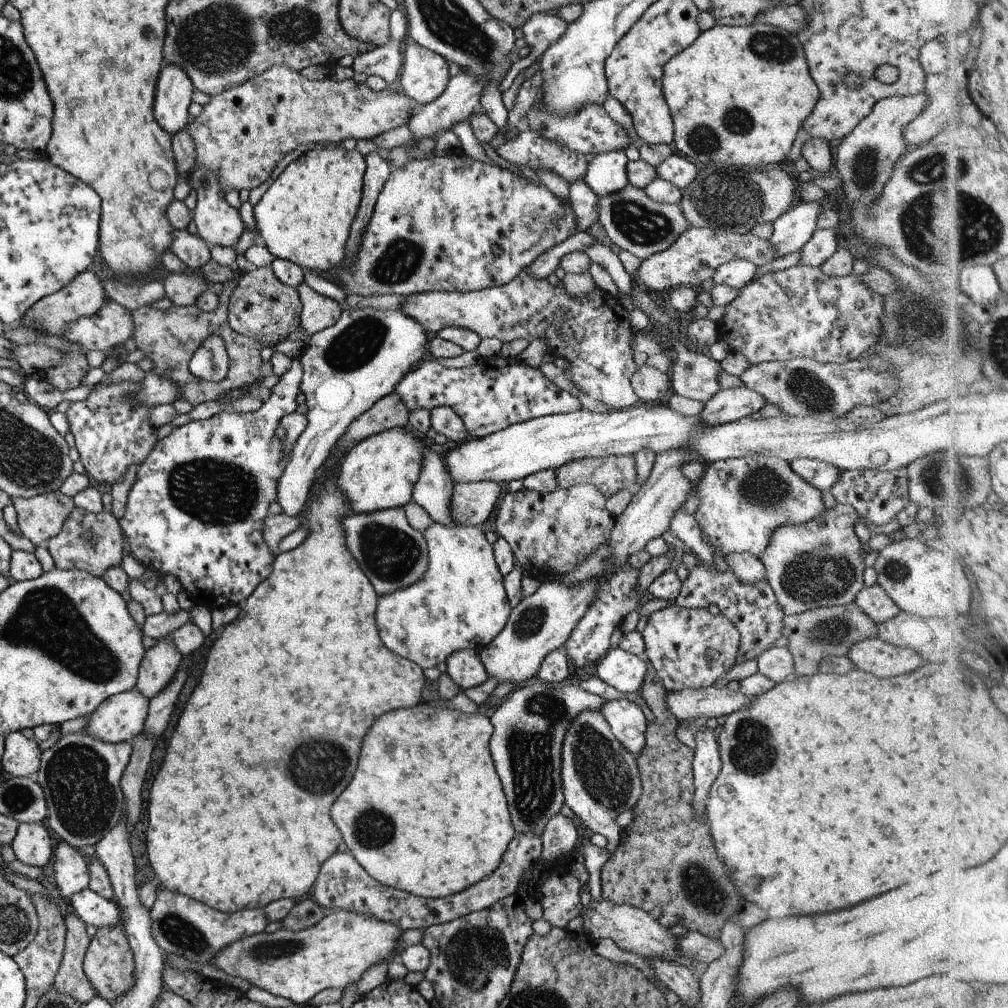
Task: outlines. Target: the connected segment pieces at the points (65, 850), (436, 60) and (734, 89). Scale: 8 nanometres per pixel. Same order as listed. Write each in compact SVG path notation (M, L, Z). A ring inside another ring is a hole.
M60 840L56 842L52 856L51 866L56 893L69 903L71 895L88 888L86 857L76 848Z
M408 40L408 46L403 50L399 86L402 93L423 106L436 100L445 90L448 82L447 62L435 52L426 50L415 42Z
M721 22L709 30L701 31L693 44L667 60L663 66L660 84L663 100L669 108L669 114L671 114L673 126L671 147L674 152L685 157L697 168L712 164L713 166L747 167L752 170L755 169L755 166L779 164L782 160L786 160L785 157L795 140L797 130L802 127L803 120L809 116L809 112L815 107L815 102L819 98L819 91L809 76L804 52L795 35L771 25L755 22L737 26Z

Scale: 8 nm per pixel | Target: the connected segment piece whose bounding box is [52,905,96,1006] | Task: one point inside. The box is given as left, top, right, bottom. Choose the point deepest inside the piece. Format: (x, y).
(69, 979)

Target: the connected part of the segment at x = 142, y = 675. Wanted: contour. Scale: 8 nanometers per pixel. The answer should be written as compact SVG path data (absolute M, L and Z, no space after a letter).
M169 636L158 638L158 643L145 650L138 664L134 688L145 698L153 698L172 682L183 656Z

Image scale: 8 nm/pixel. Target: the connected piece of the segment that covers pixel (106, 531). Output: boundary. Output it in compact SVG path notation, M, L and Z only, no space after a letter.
M74 507L67 519L63 520L57 535L49 538L44 546L57 569L77 569L100 577L106 568L120 565L121 558L125 555L122 536L118 520L110 512L92 514L83 508Z

